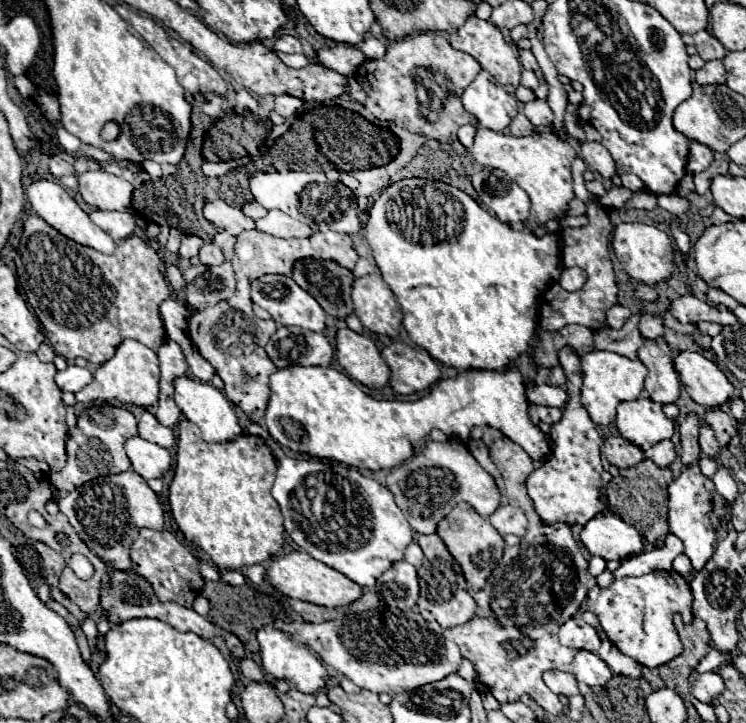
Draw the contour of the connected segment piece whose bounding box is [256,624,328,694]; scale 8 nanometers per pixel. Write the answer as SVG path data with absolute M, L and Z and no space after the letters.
M270 624L260 628L260 632L256 632L256 640L260 644L262 668L268 676L278 678L278 680L286 680L292 688L296 688L300 692L306 692L306 694L316 694L316 692L326 688L328 672L326 672L324 664L318 660L318 656L312 654L306 646L290 640L284 632L272 628Z

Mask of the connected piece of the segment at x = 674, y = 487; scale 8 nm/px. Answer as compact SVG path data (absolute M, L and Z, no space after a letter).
M690 464L682 470L682 474L668 486L668 524L670 532L676 534L684 542L684 554L690 558L692 568L698 572L714 554L718 544L716 524L718 520L730 512L730 502L726 502L714 488L712 480L706 478L698 464Z

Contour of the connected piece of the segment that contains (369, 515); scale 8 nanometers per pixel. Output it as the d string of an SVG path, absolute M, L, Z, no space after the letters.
M282 458L272 496L278 502L288 536L312 558L342 572L360 586L372 588L376 578L404 558L412 528L388 488L364 478L340 462Z

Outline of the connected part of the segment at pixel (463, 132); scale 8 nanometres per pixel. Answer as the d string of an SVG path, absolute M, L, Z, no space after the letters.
M466 124L466 126L462 126L462 128L458 130L458 140L462 142L462 146L470 148L470 146L472 146L472 140L474 140L474 134L476 134L476 128L470 126L470 124Z

